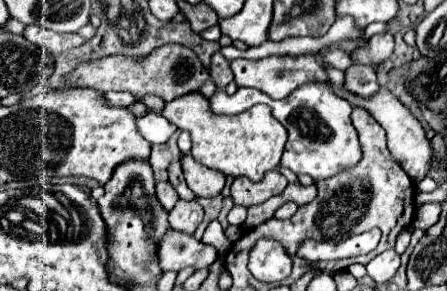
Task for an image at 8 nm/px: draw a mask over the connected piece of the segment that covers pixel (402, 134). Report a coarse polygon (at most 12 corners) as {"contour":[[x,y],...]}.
{"contour":[[335,89],[387,131],[387,147],[419,183],[431,171],[431,141],[387,89],[371,99]]}

